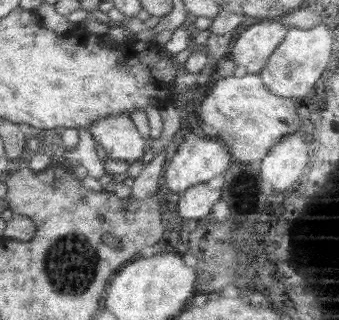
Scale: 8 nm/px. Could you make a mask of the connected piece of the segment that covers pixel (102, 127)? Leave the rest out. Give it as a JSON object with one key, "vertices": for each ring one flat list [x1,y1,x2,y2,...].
{"vertices":[[124,113,96,119,87,126,95,141,104,148,109,159,127,162,134,170,148,148,132,119]]}

